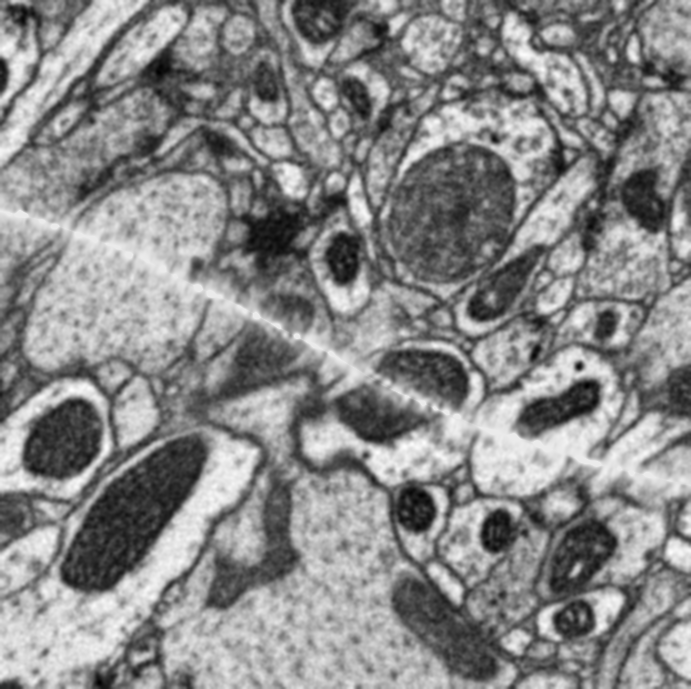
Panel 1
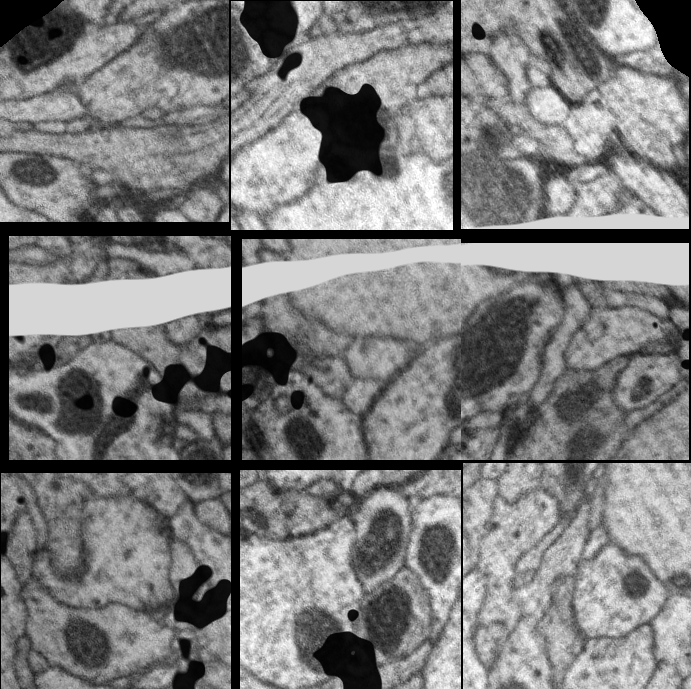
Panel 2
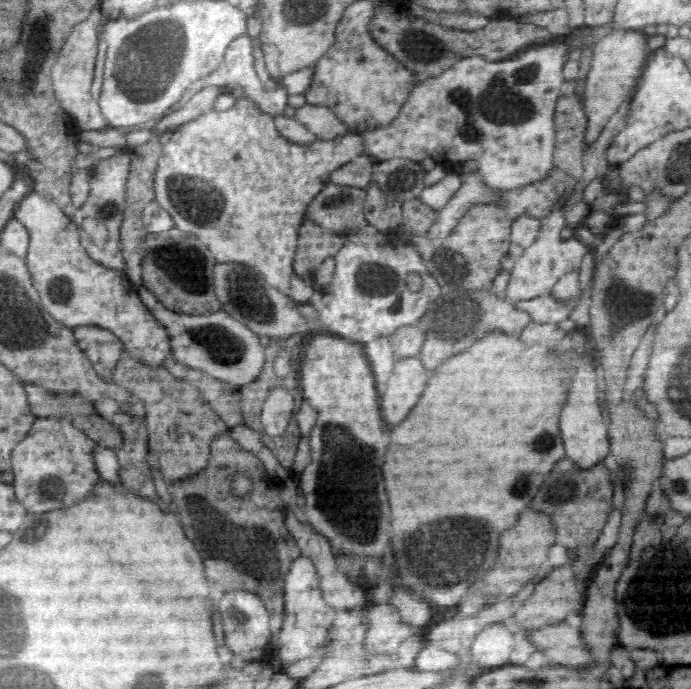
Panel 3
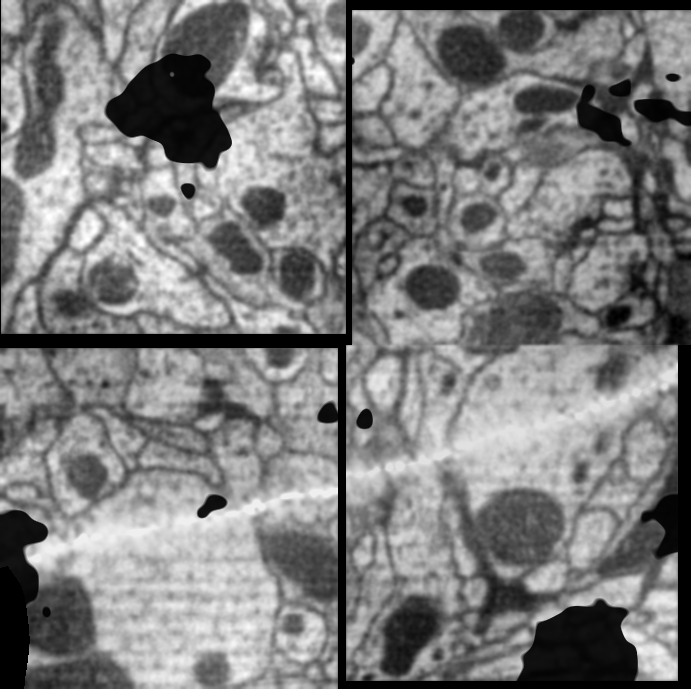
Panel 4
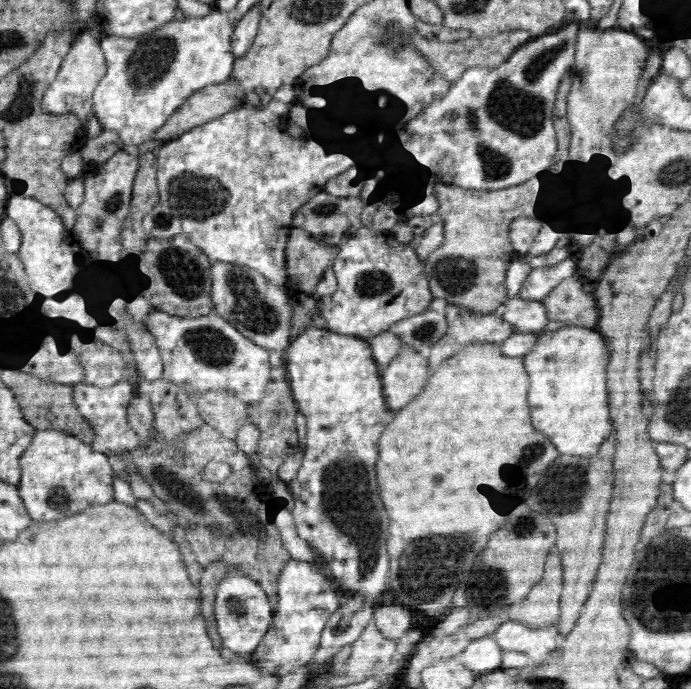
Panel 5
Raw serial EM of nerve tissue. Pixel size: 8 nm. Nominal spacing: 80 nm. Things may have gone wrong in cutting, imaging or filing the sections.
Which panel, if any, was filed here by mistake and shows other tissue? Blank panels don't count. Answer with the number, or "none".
1

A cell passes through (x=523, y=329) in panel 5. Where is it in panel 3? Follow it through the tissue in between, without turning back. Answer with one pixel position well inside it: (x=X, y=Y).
(x=547, y=309)

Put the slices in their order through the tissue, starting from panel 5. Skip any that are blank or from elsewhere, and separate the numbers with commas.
5, 2, 3, 4

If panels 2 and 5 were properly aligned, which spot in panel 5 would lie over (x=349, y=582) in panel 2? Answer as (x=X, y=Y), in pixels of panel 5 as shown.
(x=231, y=253)

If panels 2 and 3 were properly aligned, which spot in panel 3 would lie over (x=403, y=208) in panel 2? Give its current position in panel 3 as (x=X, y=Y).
(x=477, y=483)

